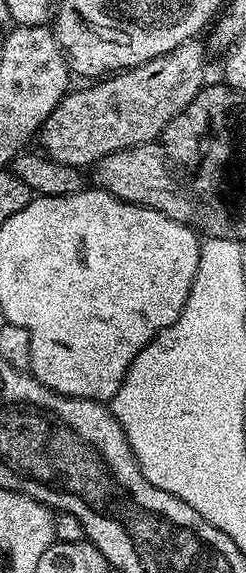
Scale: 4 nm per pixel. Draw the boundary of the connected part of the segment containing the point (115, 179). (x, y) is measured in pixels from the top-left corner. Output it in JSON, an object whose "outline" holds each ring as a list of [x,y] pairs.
{"outline":[[[159,141],[147,142],[141,146],[131,146],[114,152],[95,163],[95,170],[95,185],[113,194],[114,197],[122,199],[123,202],[132,202],[136,206],[157,210],[176,222],[187,223],[192,210],[194,214],[193,195],[185,189],[180,178],[166,166],[164,148]]]}

